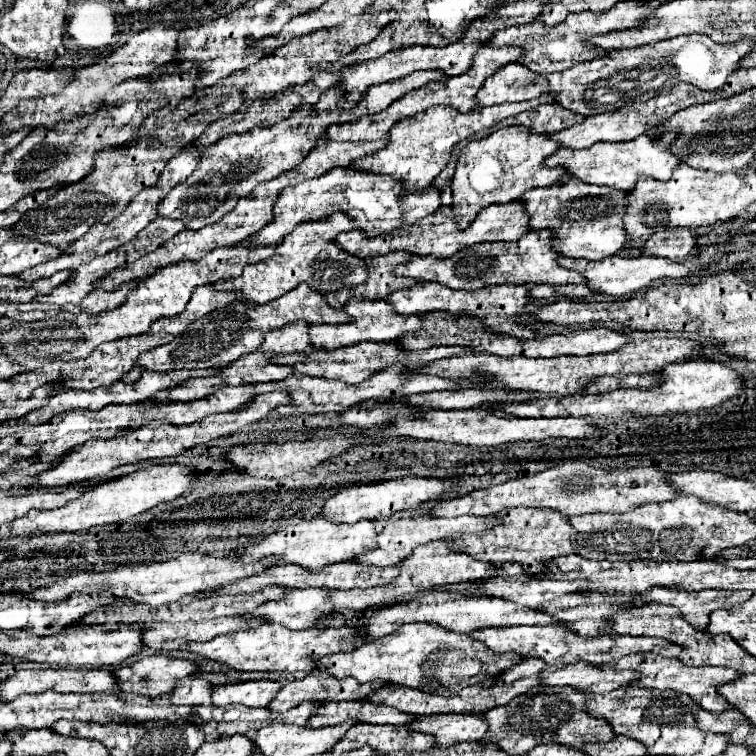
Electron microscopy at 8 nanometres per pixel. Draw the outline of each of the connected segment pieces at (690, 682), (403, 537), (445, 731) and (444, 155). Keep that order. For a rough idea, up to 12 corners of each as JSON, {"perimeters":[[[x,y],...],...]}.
{"perimeters":[[[655,653],[613,667],[641,673],[639,687],[687,693],[709,713],[725,713],[719,687],[741,677],[725,667],[689,667]],[[403,517],[385,525],[377,549],[355,561],[387,567],[415,547],[481,533],[496,517]],[[483,713],[421,715],[411,729],[435,735],[437,747],[481,741]],[[553,93],[459,113],[437,105],[399,121],[355,169],[425,189],[451,149]]]}

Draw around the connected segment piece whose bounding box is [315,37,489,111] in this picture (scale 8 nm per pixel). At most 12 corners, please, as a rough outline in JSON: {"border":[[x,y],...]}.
{"border":[[489,37],[409,45],[349,69],[315,105],[349,109],[369,85],[417,69],[467,73]]}

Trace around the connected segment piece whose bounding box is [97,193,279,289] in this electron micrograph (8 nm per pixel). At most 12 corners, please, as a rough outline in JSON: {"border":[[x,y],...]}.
{"border":[[251,193],[217,225],[179,231],[157,251],[97,283],[117,289],[165,265],[197,261],[209,249],[259,233],[275,195]]}

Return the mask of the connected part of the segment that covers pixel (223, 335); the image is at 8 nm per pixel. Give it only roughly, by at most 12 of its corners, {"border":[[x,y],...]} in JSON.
{"border":[[297,285],[271,303],[237,301],[141,355],[153,371],[223,367],[295,321],[345,323]]}

